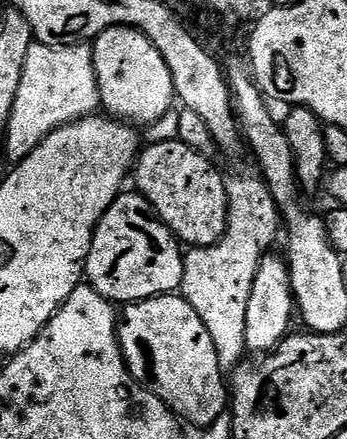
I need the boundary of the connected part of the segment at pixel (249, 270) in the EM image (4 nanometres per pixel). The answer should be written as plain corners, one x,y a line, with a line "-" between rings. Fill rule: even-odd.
234,174
226,178
228,192
228,228
224,236
211,246
196,246
185,251
182,263
184,276
180,293
196,308
212,344
216,344
216,360
229,363
228,337
241,339
244,312
252,296
252,280
262,263
262,257
271,253
274,241
280,238
280,215
272,192
261,177

